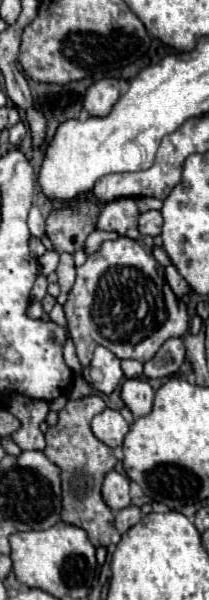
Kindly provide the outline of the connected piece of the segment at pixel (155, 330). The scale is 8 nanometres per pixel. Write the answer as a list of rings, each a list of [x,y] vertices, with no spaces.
[[[126,236],[102,242],[100,250],[90,254],[82,266],[76,268],[76,282],[64,304],[68,330],[76,346],[76,354],[82,366],[88,366],[96,346],[104,344],[120,360],[134,358],[138,362],[148,362],[158,348],[172,336],[184,336],[188,332],[188,312],[180,298],[164,298],[164,268],[146,250]]]

